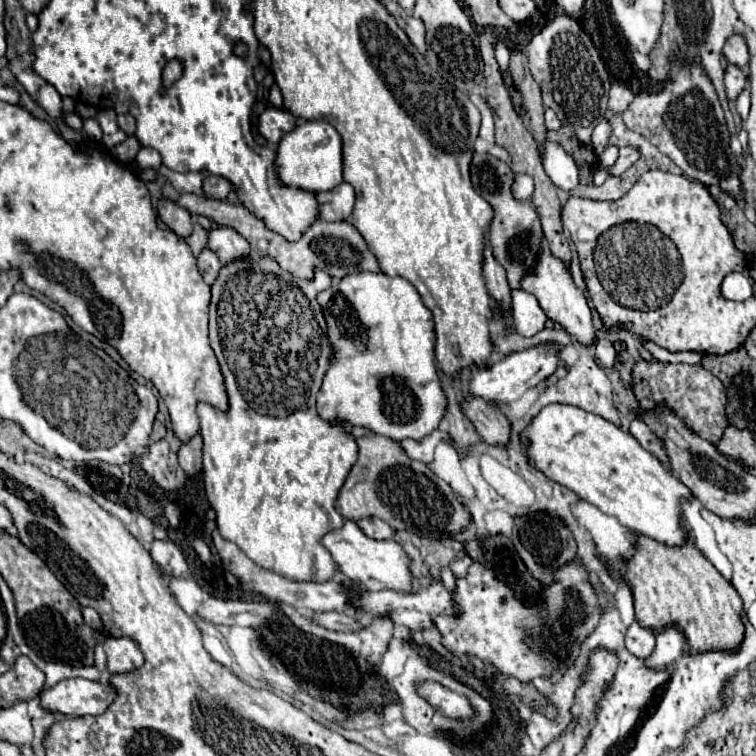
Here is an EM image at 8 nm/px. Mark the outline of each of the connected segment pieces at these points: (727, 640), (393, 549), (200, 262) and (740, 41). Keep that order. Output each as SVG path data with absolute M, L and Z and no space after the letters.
M635 534L635 554L625 560L623 578L631 588L635 616L639 624L651 628L663 628L667 624L679 624L685 632L693 652L735 648L743 640L741 624L741 596L729 580L699 552L693 538L681 548L661 544L649 536Z
M345 520L341 528L329 530L321 544L331 552L333 560L339 564L339 570L351 578L353 582L361 584L367 590L409 590L411 588L411 572L409 560L403 548L393 540L373 540L361 532L361 528L353 520Z
M203 248L201 254L197 256L197 266L199 266L199 272L201 272L203 280L207 284L213 284L213 280L217 278L217 272L221 268L221 262L219 262L219 258L217 258L217 254L213 250Z
M741 34L729 36L729 40L725 42L725 48L723 48L723 54L729 64L735 64L739 68L745 68L745 64L749 62L749 48Z

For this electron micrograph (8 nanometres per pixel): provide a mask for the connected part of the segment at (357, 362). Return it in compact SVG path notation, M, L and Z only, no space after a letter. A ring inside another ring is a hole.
M357 272L345 276L329 290L323 290L317 300L329 324L329 342L335 348L333 362L317 394L319 416L325 420L337 418L343 424L347 422L369 430L391 430L391 438L397 442L405 438L421 440L437 430L447 400L435 370L433 318L423 306L419 292L405 278L391 278L383 272Z

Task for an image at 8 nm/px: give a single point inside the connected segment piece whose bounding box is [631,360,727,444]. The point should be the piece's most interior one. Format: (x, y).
(694, 393)

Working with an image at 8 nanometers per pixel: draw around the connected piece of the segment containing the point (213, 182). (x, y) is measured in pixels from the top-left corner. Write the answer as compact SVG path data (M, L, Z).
M207 176L203 182L203 190L209 198L217 198L217 200L225 200L227 194L233 190L233 184L229 180L225 180L223 176Z

